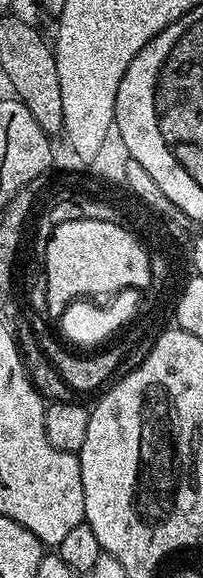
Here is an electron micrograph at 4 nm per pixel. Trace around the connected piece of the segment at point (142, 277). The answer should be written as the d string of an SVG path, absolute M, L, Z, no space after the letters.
M92 220L90 223L72 223L72 225L60 227L56 231L51 249L49 251L49 299L45 303L48 310L47 317L58 320L63 316L63 312L79 294L96 293L96 291L116 290L116 287L131 285L132 288L144 292L148 288L148 266L145 265L144 254L136 246L124 230L117 229L117 222L103 222L102 220Z

